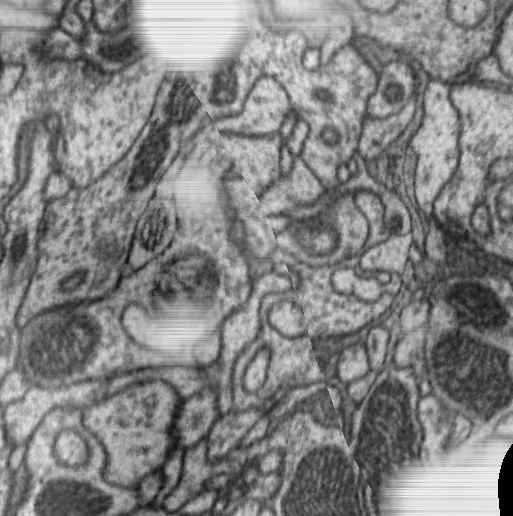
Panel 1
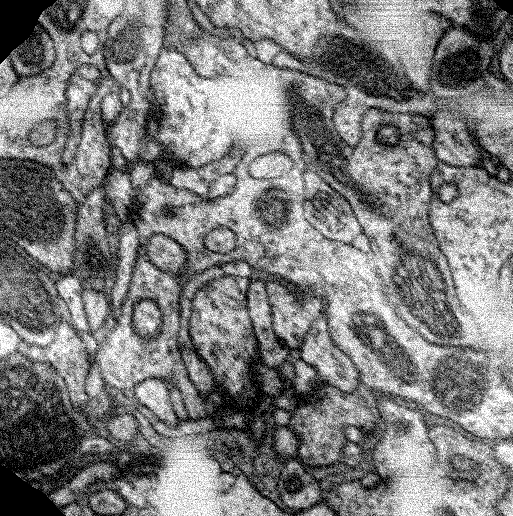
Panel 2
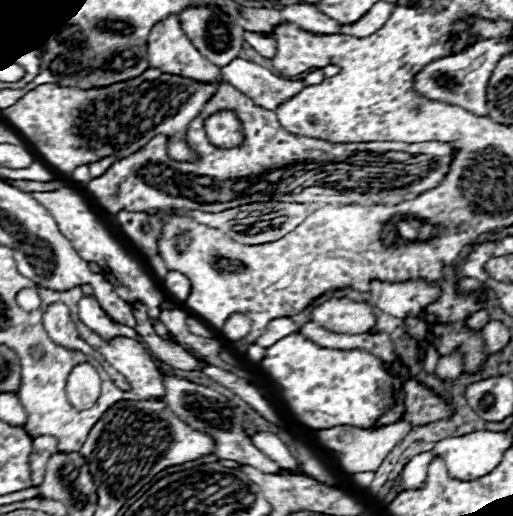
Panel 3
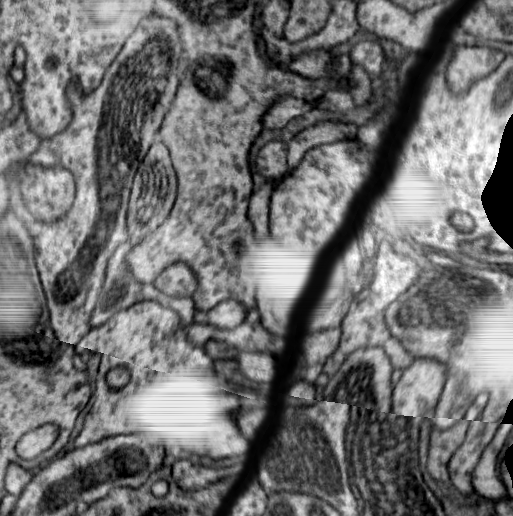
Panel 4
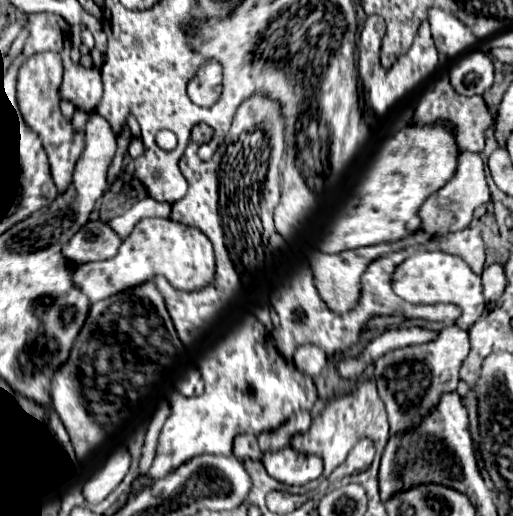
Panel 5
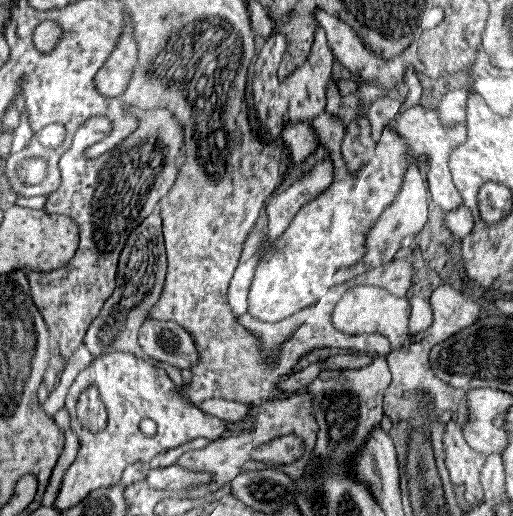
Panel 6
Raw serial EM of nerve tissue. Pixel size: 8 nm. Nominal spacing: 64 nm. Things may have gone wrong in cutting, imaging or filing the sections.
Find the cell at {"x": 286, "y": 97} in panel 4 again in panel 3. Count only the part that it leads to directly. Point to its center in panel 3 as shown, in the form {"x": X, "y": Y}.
{"x": 401, "y": 300}

